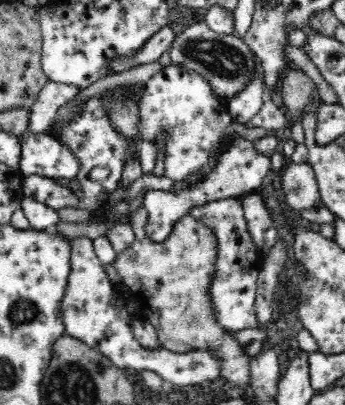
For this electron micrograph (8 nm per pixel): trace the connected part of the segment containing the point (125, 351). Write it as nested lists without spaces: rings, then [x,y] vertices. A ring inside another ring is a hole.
[[[83,236],[70,240],[70,243],[71,272],[62,298],[62,319],[66,334],[97,349],[116,367],[134,373],[146,370],[156,372],[167,386],[199,384],[205,380],[214,381],[220,376],[221,361],[212,350],[173,352],[161,346],[158,349],[143,348],[132,331],[132,321],[137,314],[127,306],[128,302],[119,295],[116,284],[107,277],[103,262],[99,261],[95,253],[93,241]]]

